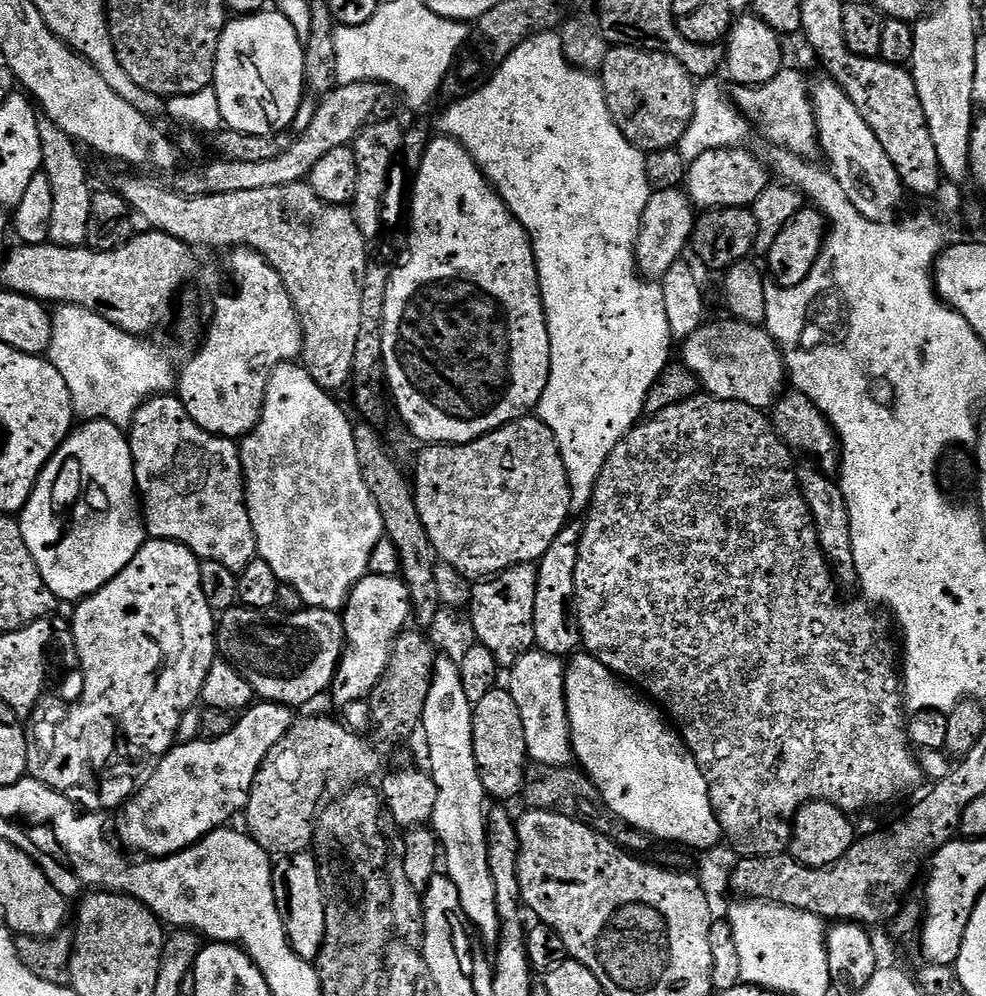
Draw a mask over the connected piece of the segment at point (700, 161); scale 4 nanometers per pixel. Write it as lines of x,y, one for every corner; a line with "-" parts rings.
747,147
715,148
704,152
688,164
686,191
689,200
700,210
714,208
751,208
753,202
770,183
770,168
763,164

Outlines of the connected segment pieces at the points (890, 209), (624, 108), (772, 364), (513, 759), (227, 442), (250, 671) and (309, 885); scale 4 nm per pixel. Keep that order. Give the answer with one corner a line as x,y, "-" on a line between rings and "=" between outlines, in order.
831,78
823,79
817,84
815,81
811,85
812,108
816,111
818,144
822,152
828,155
829,162
827,161
827,163
830,165
830,171
835,176
838,186
842,186
846,198
850,198
850,206
854,206
854,210
858,210
858,214
879,224
891,221
895,217
892,215
899,210
900,203
903,202
904,196
906,197
906,189
904,183
900,181
898,170
894,170
894,162
890,162
886,150
882,150
882,142
878,142
878,138
874,138
874,130
870,130
870,126
866,126
866,118
862,118
862,114
858,114
858,106
854,106
854,102
850,102
850,98
842,90
842,86
838,86
=
612,46
609,47
606,62
600,68
598,75
604,81
604,93
606,102
610,106
610,114
622,130
622,134
634,147
647,154
676,148
679,145
694,118
697,81
685,70
682,62
678,62
678,58
665,52
647,52
637,48
=
723,318
720,322
702,325
698,331
683,341
682,360
700,380
701,387
719,400
740,401
760,411
771,409
783,395
788,380
787,364
776,340
761,325
742,323
734,318
=
497,686
492,688
480,702
472,709
472,745
474,746
474,758
478,766
480,781
485,793
492,796
493,801
509,802
521,795
524,791
524,774
530,767
528,747
526,746
526,730
522,730
522,714
518,714
518,706
514,698
509,694
507,687
=
176,394
149,398
134,414
127,437
134,462
136,491
142,497
144,527
151,539
178,542
201,561
222,563
237,574
257,559
256,535
244,497
244,467
235,439
215,436
199,428
194,418
186,414
184,403
=
235,606
219,617
216,642
219,655
240,671
242,678
250,682
253,693
261,701
270,704
286,704
296,710
299,709
299,704
308,704
331,689
336,667
340,664
340,656
346,647
344,617
340,612
307,606
298,613
=
311,851
281,856
272,870
274,898
292,948
309,962
320,955
326,934
326,910
324,909
324,887
320,881
320,867

